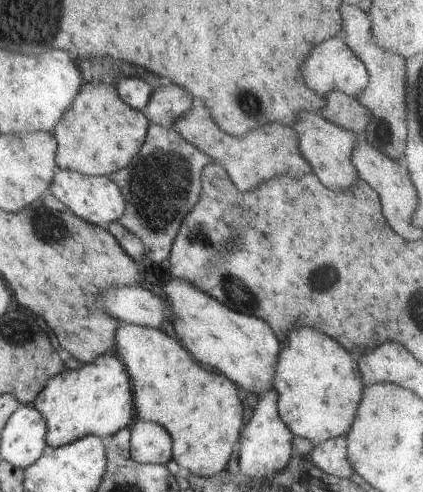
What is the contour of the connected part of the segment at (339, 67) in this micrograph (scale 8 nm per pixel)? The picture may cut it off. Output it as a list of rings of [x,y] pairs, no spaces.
[[[340,37],[324,41],[320,45],[320,53],[318,53],[318,45],[316,45],[316,49],[312,49],[310,55],[306,57],[306,71],[304,71],[304,63],[302,63],[302,75],[306,77],[306,85],[324,97],[330,92],[342,92],[356,98],[363,92],[369,80],[365,65],[351,49],[344,45],[344,41]]]

